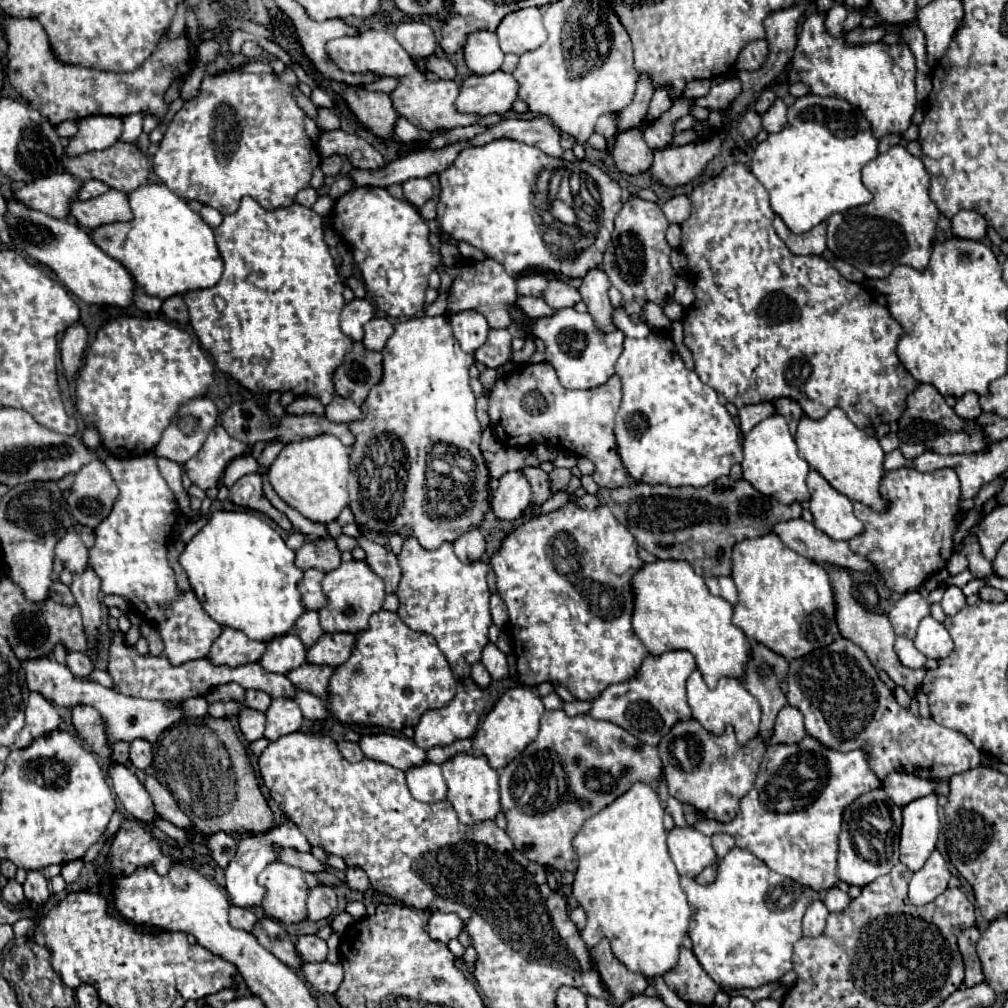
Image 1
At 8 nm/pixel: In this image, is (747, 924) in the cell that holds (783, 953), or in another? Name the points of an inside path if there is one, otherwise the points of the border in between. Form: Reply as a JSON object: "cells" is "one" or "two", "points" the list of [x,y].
{"cells":"one","points":[[765,941]]}

